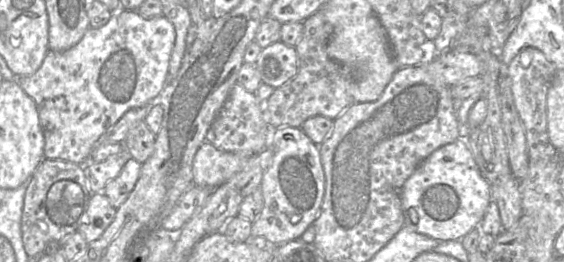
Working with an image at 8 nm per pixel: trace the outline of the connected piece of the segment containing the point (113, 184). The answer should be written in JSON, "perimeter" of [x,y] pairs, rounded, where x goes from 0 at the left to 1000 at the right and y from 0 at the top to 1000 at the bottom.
{"perimeter":[[[230,599],[213,664],[184,714],[183,740],[190,748],[204,798],[209,798],[236,729],[246,683],[250,641],[252,626]]]}

